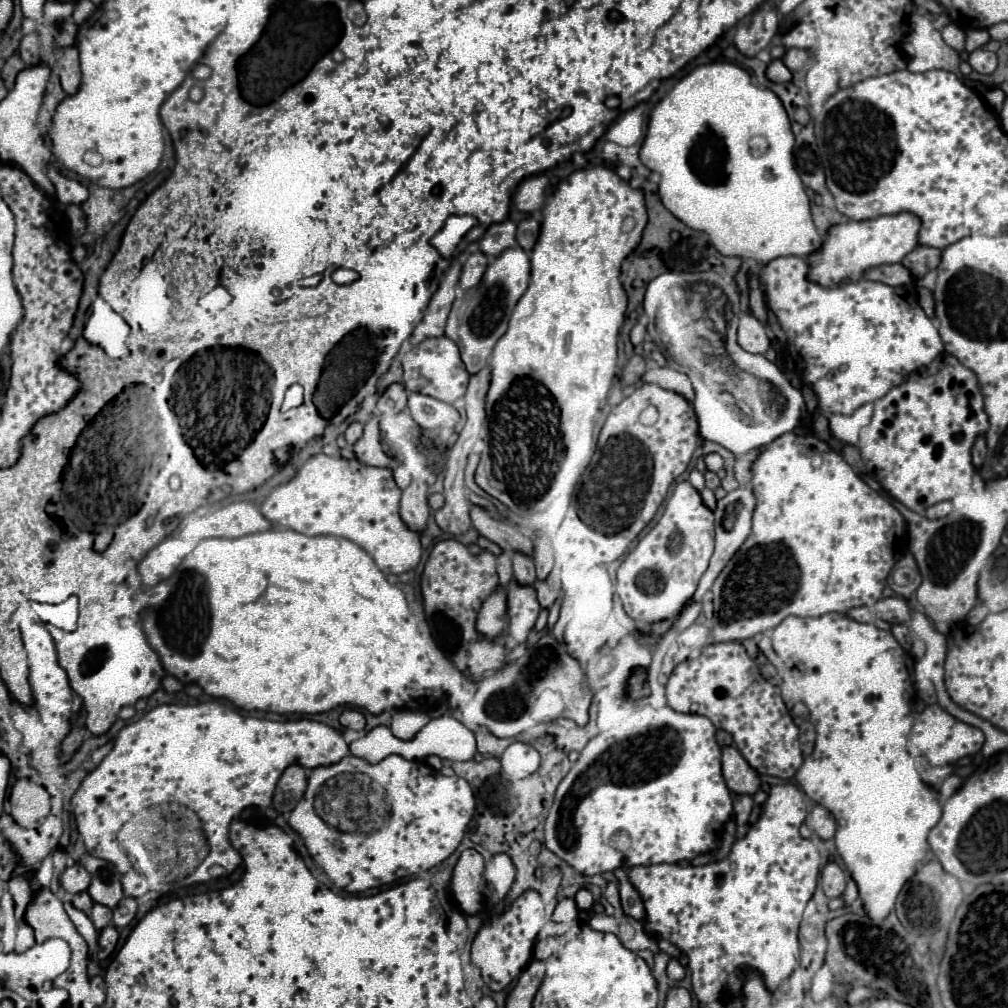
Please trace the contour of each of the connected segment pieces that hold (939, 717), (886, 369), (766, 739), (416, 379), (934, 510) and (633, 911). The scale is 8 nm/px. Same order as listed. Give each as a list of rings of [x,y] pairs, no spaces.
[[[940,705],[926,707],[918,721],[912,727],[912,733],[908,735],[908,751],[912,757],[924,755],[930,765],[950,765],[966,755],[974,755],[982,749],[984,733],[976,727],[970,727],[958,719],[954,719],[950,713],[946,713]]]
[[[778,257],[770,261],[766,267],[760,267],[760,283],[768,307],[774,311],[780,327],[788,337],[788,343],[798,355],[800,369],[804,361],[804,381],[814,389],[818,397],[818,407],[824,415],[828,413],[850,415],[860,405],[876,401],[882,395],[886,395],[886,391],[900,385],[908,373],[916,371],[922,365],[932,363],[944,351],[944,343],[938,335],[938,329],[924,315],[920,305],[916,303],[912,305],[906,300],[914,293],[894,289],[884,283],[874,283],[868,279],[856,283],[844,283],[838,289],[824,289],[818,287],[816,283],[810,283],[806,279],[806,273],[808,267],[802,257]]]
[[[738,641],[706,645],[698,659],[680,663],[666,683],[666,699],[674,711],[704,715],[716,729],[728,731],[734,739],[732,745],[760,775],[792,779],[804,763],[798,727],[784,705],[780,689],[762,677]]]
[[[444,335],[418,343],[412,351],[404,355],[402,365],[404,365],[404,389],[408,393],[422,393],[444,403],[454,403],[466,393],[470,375],[462,367],[456,343],[446,339]]]
[[[942,501],[942,503],[936,503],[936,505],[928,507],[926,509],[926,517],[928,519],[940,519],[940,517],[946,517],[950,511],[952,511],[952,503],[950,501]]]
[[[628,879],[620,881],[620,903],[622,903],[622,911],[624,915],[630,915],[638,921],[644,919],[644,907],[642,907],[642,899],[638,895],[638,891],[632,887],[632,883]]]

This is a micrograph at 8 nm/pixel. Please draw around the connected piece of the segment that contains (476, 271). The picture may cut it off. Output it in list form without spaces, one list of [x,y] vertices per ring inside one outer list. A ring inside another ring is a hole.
[[[470,255],[470,259],[466,261],[464,269],[462,269],[462,277],[460,277],[460,287],[462,289],[470,289],[476,287],[482,279],[482,271],[486,271],[490,259],[486,255]]]

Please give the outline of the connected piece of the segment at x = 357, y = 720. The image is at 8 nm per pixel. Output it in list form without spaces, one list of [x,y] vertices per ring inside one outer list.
[[[346,709],[340,715],[340,725],[346,727],[346,729],[352,729],[352,731],[362,731],[366,721],[364,721],[364,715],[358,709]]]

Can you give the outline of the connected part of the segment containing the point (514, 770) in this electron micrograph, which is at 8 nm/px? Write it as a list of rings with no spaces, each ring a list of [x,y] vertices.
[[[512,743],[500,757],[502,771],[508,779],[522,779],[540,767],[540,753],[528,743]]]

